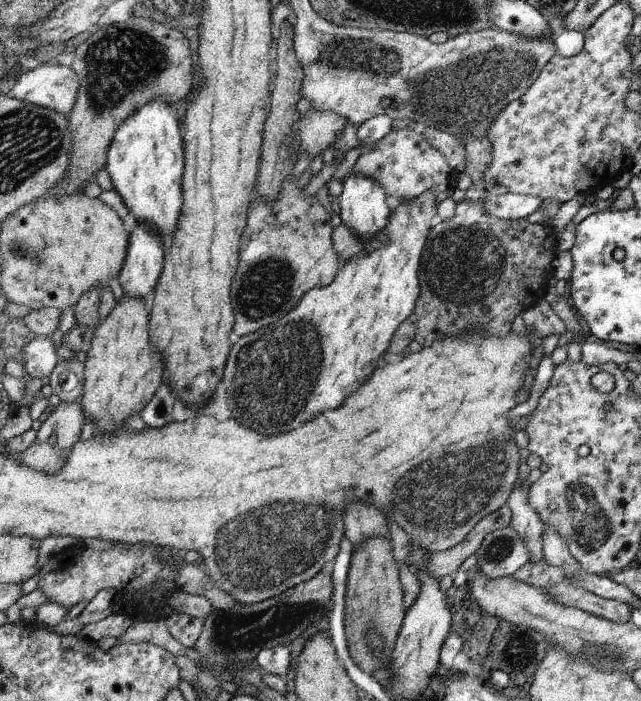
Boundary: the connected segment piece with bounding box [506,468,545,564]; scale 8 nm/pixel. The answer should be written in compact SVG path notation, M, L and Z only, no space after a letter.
M532 469L526 482L515 483L514 490L506 502L510 506L510 525L524 540L524 546L528 548L528 554L530 554L528 562L532 564L545 561L542 542L545 526L538 512L528 502L528 490L541 474L540 469Z

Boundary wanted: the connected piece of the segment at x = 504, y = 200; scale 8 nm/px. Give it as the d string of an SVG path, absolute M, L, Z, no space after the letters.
M483 193L479 195L488 214L499 219L516 220L528 218L536 210L542 210L545 202L535 196L524 196L516 193L508 193L500 196Z

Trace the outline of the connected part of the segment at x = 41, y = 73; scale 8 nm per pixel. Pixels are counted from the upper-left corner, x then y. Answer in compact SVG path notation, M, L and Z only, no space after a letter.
M57 62L39 64L18 77L10 94L18 100L58 111L68 119L77 104L80 76L72 67Z

